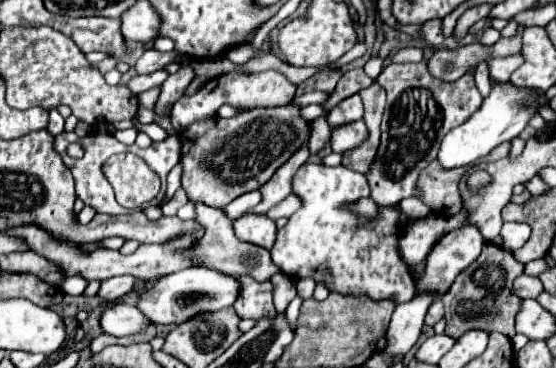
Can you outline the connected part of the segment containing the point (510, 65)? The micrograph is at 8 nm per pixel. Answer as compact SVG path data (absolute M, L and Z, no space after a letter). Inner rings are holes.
M517 54L517 56L507 56L507 58L487 58L485 62L489 66L489 76L503 82L509 78L509 74L515 68L519 68L519 64L523 62L523 56Z

